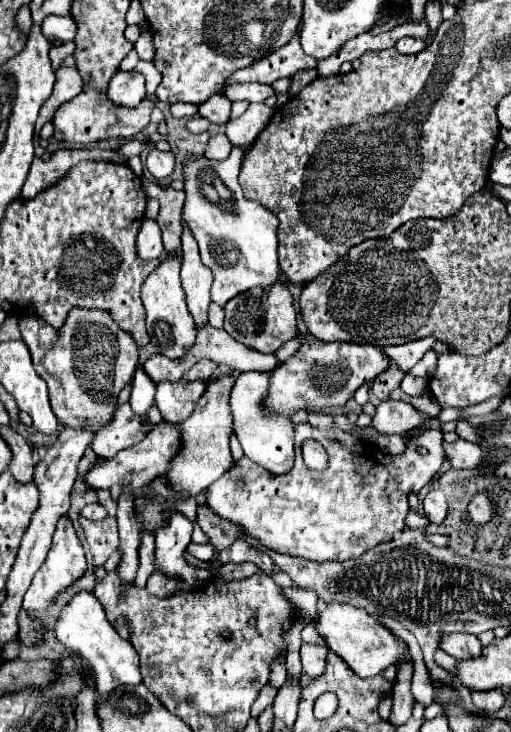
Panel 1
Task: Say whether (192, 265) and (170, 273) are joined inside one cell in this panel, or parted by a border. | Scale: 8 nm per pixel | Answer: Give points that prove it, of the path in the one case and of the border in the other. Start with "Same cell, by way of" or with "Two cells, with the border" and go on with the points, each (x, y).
Two cells, with the border (181, 252), (181, 258), (183, 258), (183, 263), (181, 264), (181, 284), (185, 293), (185, 302), (187, 303), (189, 314), (192, 314), (195, 323)

